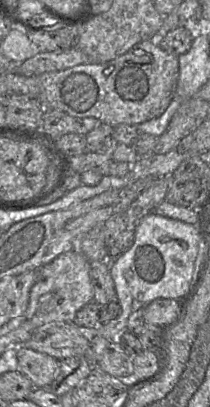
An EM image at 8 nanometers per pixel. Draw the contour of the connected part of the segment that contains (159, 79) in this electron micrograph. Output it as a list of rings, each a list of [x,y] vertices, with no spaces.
[[[145,40],[107,62],[87,62],[64,70],[40,74],[38,99],[45,109],[57,109],[75,118],[94,117],[113,127],[119,124],[139,125],[163,114],[174,97],[178,77],[178,56],[164,51],[157,40]]]

